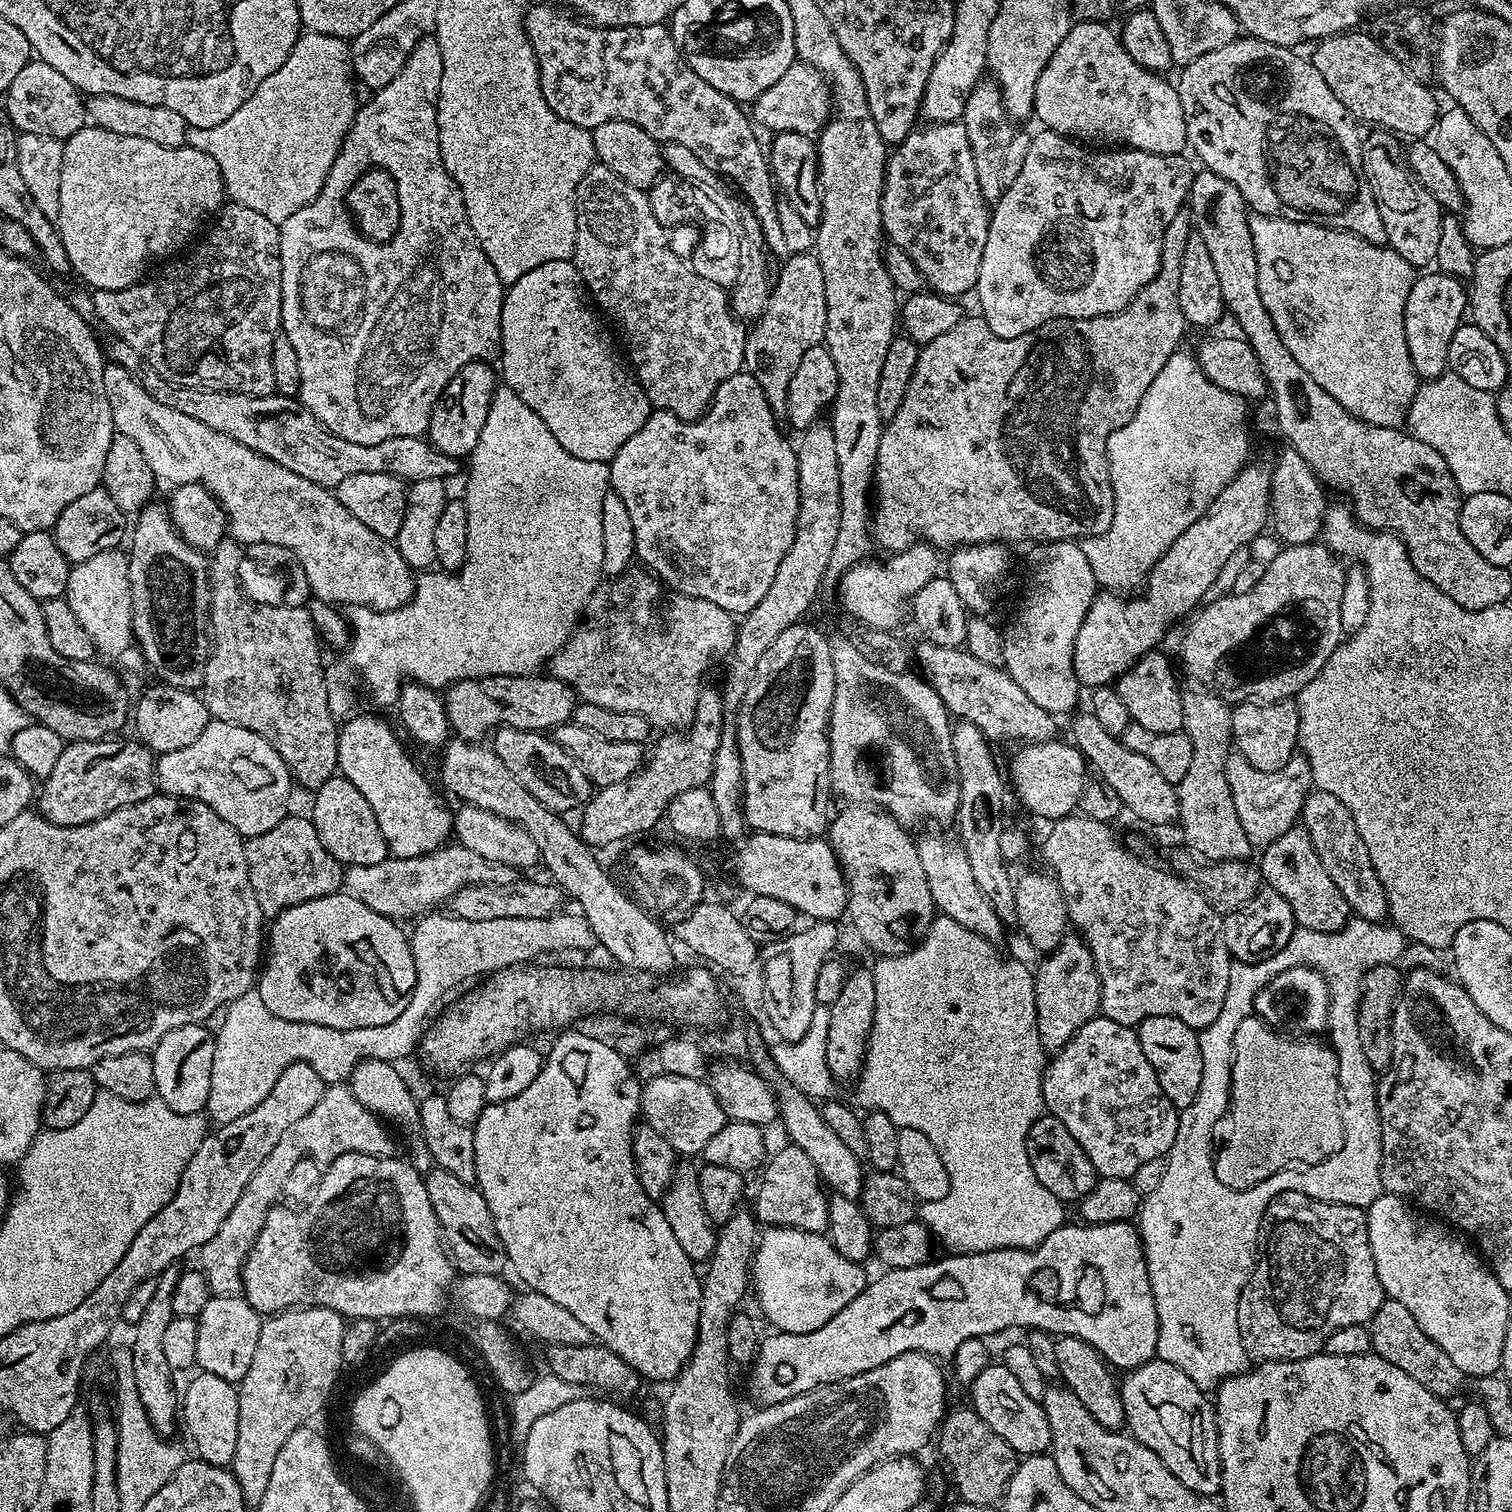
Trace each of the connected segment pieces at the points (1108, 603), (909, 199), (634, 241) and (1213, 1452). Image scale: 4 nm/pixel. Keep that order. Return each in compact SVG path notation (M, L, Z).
M1097 595L1074 642L1073 662L1076 678L1088 690L1119 680L1129 666L1147 652L1153 651L1159 645L1156 643L1164 636L1163 626L1152 624L1150 613L1143 612L1136 604L1123 604L1116 596L1119 595Z
M941 119L939 122L917 126L912 129L908 137L891 149L884 166L884 188L880 194L880 223L882 232L891 243L897 244L910 258L910 262L924 277L927 287L931 291L949 298L960 298L963 292L971 293L976 286L978 270L982 266L982 250L986 250L986 234L990 219L990 204L985 200L982 190L979 189L978 171L975 165L975 156L971 150L970 138L967 137L967 128L959 119Z
M593 163L576 191L576 269L599 311L620 327L627 363L634 369L653 409L673 412L681 418L696 418L711 403L717 386L744 368L746 336L743 331L740 333L741 325L732 315L729 293L710 282L710 278L702 278L689 261L687 264L668 245L664 232L665 225L654 218L645 189L630 186L606 165Z
M1153 1358L1147 1361L1141 1368L1133 1369L1127 1373L1128 1376L1119 1385L1120 1397L1122 1398L1122 1406L1124 1407L1124 1422L1127 1431L1132 1431L1132 1436L1144 1448L1149 1448L1154 1455L1161 1461L1159 1462L1163 1467L1170 1470L1170 1474L1174 1474L1174 1478L1178 1478L1178 1482L1182 1482L1182 1486L1186 1486L1190 1490L1194 1490L1199 1496L1215 1497L1221 1491L1220 1483L1222 1482L1222 1469L1220 1466L1220 1435L1216 1429L1216 1410L1215 1407L1210 1406L1208 1402L1205 1389L1199 1388L1193 1380L1186 1378L1186 1374L1182 1374L1182 1370L1178 1370L1178 1366L1174 1366L1170 1362Z

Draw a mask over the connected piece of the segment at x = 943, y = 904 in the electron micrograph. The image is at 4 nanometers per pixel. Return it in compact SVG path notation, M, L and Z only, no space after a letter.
M917 844L917 850L935 911L954 918L954 922L974 930L987 940L999 941L1002 927L999 916L993 911L991 901L984 897L974 882L966 850L962 845L954 847L947 844L944 848L921 848Z

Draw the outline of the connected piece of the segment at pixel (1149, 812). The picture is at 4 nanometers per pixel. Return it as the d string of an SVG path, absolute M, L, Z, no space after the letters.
M1090 714L1080 716L1072 724L1071 743L1080 749L1085 761L1096 771L1095 775L1103 780L1105 784L1114 789L1114 794L1118 794L1121 805L1128 808L1137 816L1137 821L1143 822L1145 819L1163 820L1180 815L1180 803L1171 803L1170 796L1177 793L1177 789L1162 774L1158 774L1158 769L1142 754L1134 754L1134 750L1126 750L1126 746L1115 735L1102 730L1098 723L1098 718Z

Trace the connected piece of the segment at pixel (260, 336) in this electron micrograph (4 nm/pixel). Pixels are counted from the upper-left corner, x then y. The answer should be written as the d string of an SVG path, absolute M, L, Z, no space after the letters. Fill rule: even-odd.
M229 203L219 213L218 219L211 225L211 228L212 233L204 241L201 239L187 253L189 256L185 260L176 258L165 263L163 265L165 268L153 280L144 278L141 279L139 284L131 284L128 288L123 288L117 292L114 290L93 291L91 293L92 308L96 311L97 318L113 332L111 335L115 339L124 340L129 346L134 346L134 350L138 350L138 354L150 367L158 370L158 374L162 374L162 378L166 378L171 384L177 384L179 388L209 388L215 392L241 392L247 396L273 395L276 392L276 383L274 382L274 370L272 369L272 339L278 335L278 329L280 328L279 227L270 218L266 218L266 214L258 214L256 210L250 210L241 204Z

